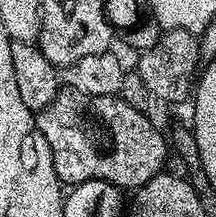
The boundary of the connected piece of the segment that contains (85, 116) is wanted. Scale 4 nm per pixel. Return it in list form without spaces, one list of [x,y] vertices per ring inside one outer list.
[[[67,87],[61,88],[56,98],[38,113],[38,124],[42,135],[46,135],[46,143],[50,143],[54,167],[61,182],[109,181],[121,191],[139,189],[165,168],[170,145],[165,134],[163,137],[156,130],[152,119],[147,113],[134,111],[134,107],[130,107],[130,103],[126,103],[118,95],[114,97],[86,95],[82,91]]]

